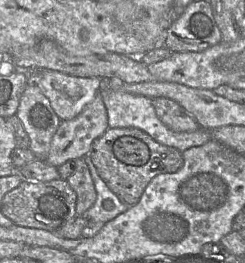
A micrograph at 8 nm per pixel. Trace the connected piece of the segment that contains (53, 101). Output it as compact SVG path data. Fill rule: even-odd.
M54 70L30 71L31 82L40 87L61 120L79 115L105 86L98 77L75 77Z

